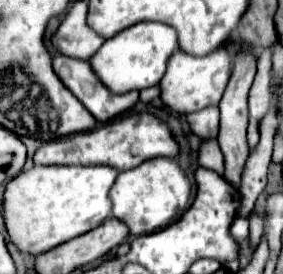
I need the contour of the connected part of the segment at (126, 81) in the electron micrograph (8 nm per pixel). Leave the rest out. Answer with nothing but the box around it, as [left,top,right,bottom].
[90,21,178,93]

